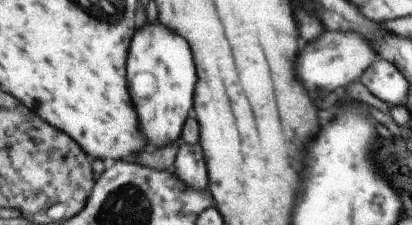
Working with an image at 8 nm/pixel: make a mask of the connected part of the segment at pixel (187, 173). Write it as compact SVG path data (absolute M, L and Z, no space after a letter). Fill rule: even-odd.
M186 143L180 145L178 157L176 157L176 175L194 189L208 187L208 171L206 171L200 145L186 145Z

